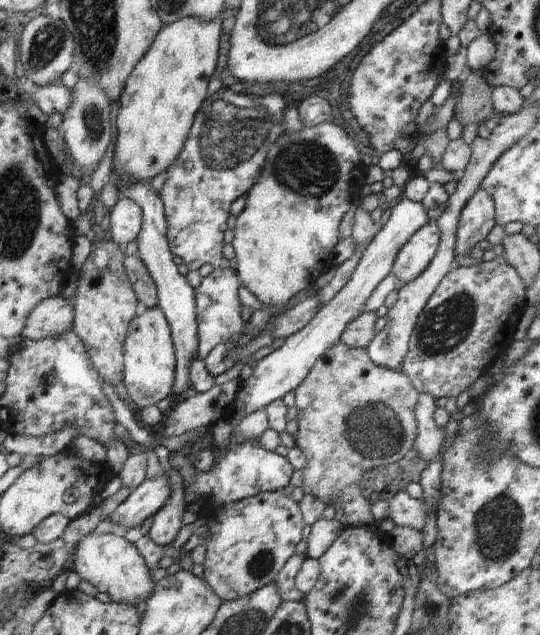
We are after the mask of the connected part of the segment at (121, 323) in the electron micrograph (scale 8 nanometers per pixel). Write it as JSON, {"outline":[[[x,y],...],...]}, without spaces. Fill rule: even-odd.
{"outline":[[[104,238],[93,249],[79,271],[74,295],[73,331],[98,371],[99,378],[114,388],[124,381],[124,341],[130,323],[137,317],[137,296],[124,268],[123,248]]]}

